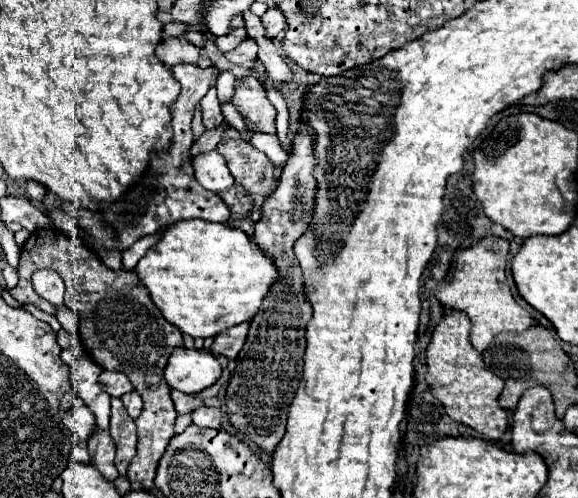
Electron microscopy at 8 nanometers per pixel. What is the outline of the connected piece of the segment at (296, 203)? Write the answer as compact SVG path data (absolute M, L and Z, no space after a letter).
M303 122L293 136L293 152L283 168L277 190L261 206L263 218L255 224L255 244L273 260L279 278L269 288L259 312L251 320L249 336L237 356L237 368L227 386L227 414L231 424L245 432L259 448L271 454L285 434L287 410L297 392L303 374L305 354L305 326L313 314L311 304L303 296L303 276L293 254L295 240L305 232L315 206L315 156L311 148L313 132Z

